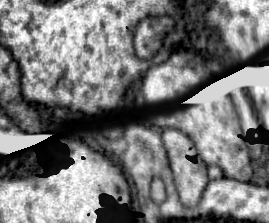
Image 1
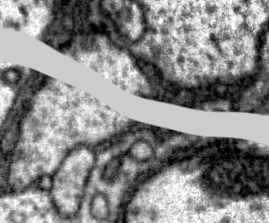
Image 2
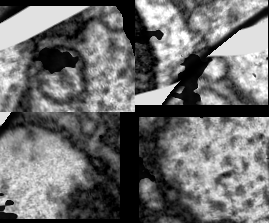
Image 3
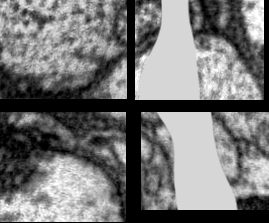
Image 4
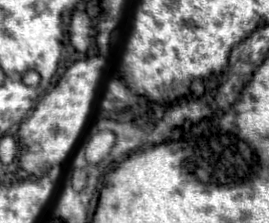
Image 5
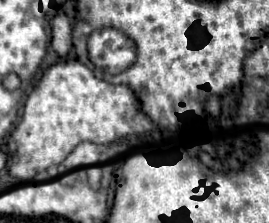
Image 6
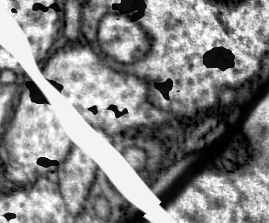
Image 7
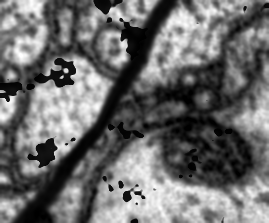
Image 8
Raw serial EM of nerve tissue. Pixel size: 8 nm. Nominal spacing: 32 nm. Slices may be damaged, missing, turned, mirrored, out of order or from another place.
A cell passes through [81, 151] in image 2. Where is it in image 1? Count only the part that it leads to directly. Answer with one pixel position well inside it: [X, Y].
[188, 172]

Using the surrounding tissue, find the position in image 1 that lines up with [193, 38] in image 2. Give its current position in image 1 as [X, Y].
[86, 61]

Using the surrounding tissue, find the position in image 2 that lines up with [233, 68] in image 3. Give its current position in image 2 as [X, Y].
[87, 137]

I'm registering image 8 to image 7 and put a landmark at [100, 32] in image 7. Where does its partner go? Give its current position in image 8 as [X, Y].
[100, 43]

